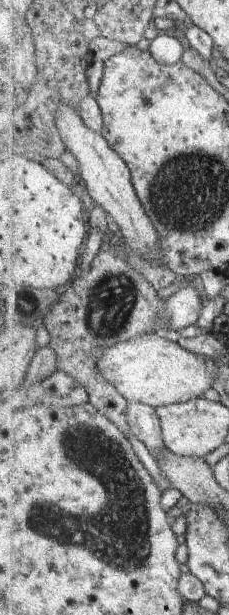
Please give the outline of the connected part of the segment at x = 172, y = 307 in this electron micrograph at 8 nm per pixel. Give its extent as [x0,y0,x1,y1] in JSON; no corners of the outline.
[165,285,202,330]

